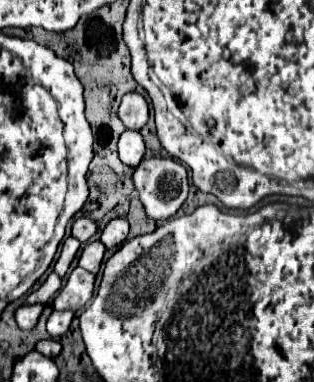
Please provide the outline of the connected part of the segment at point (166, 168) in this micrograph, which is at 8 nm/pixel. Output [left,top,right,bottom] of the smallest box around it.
[133,158,189,220]

